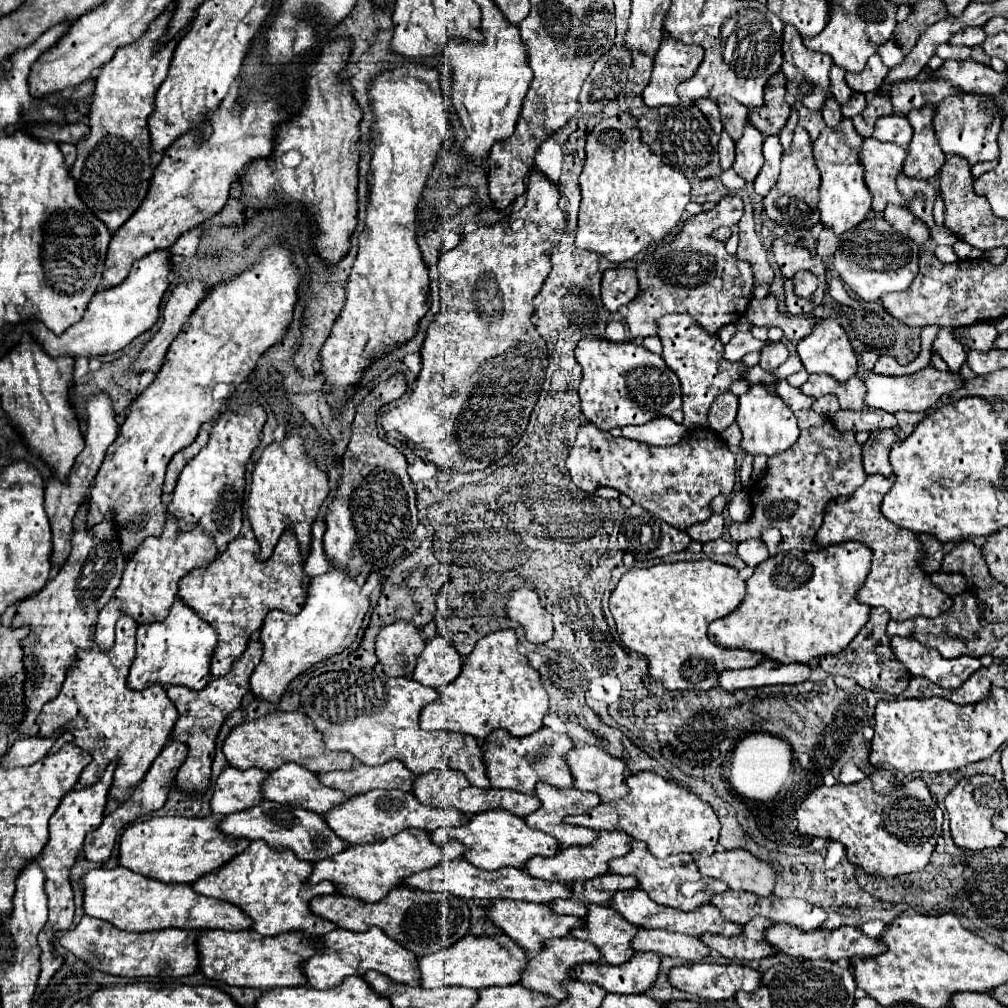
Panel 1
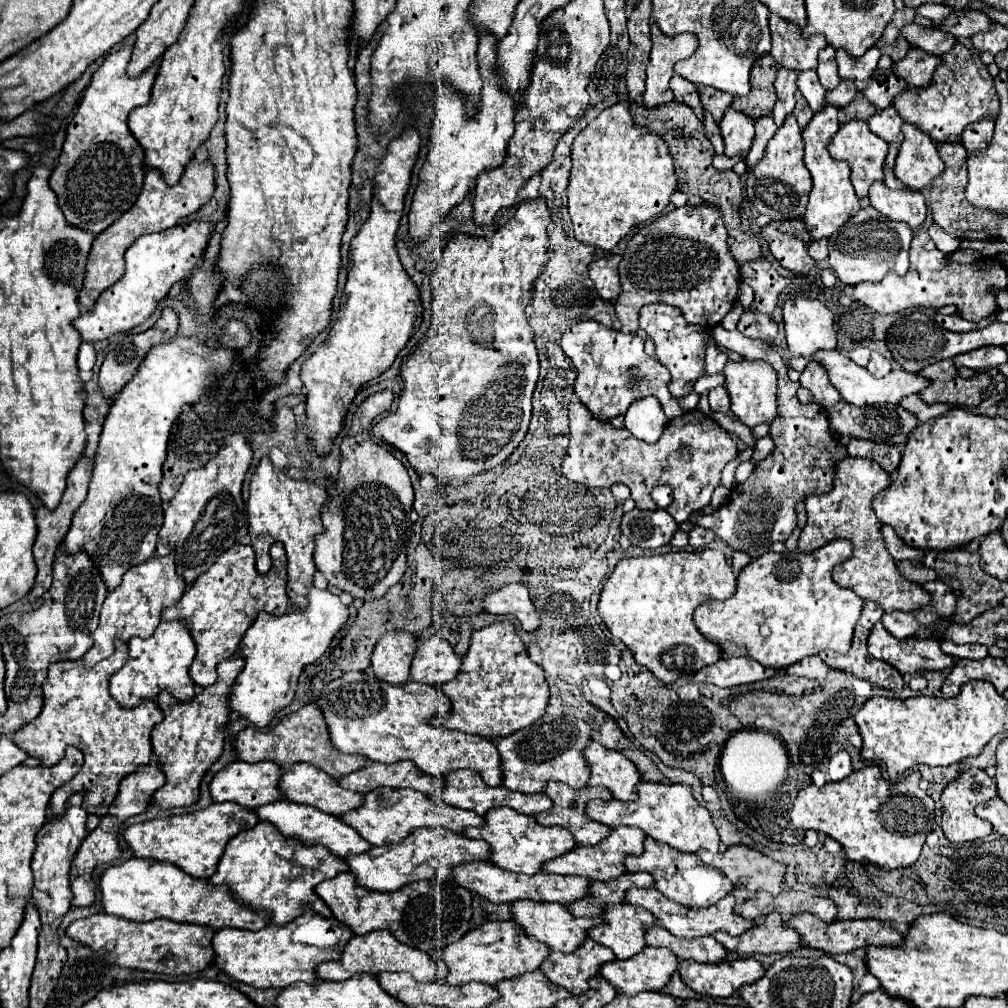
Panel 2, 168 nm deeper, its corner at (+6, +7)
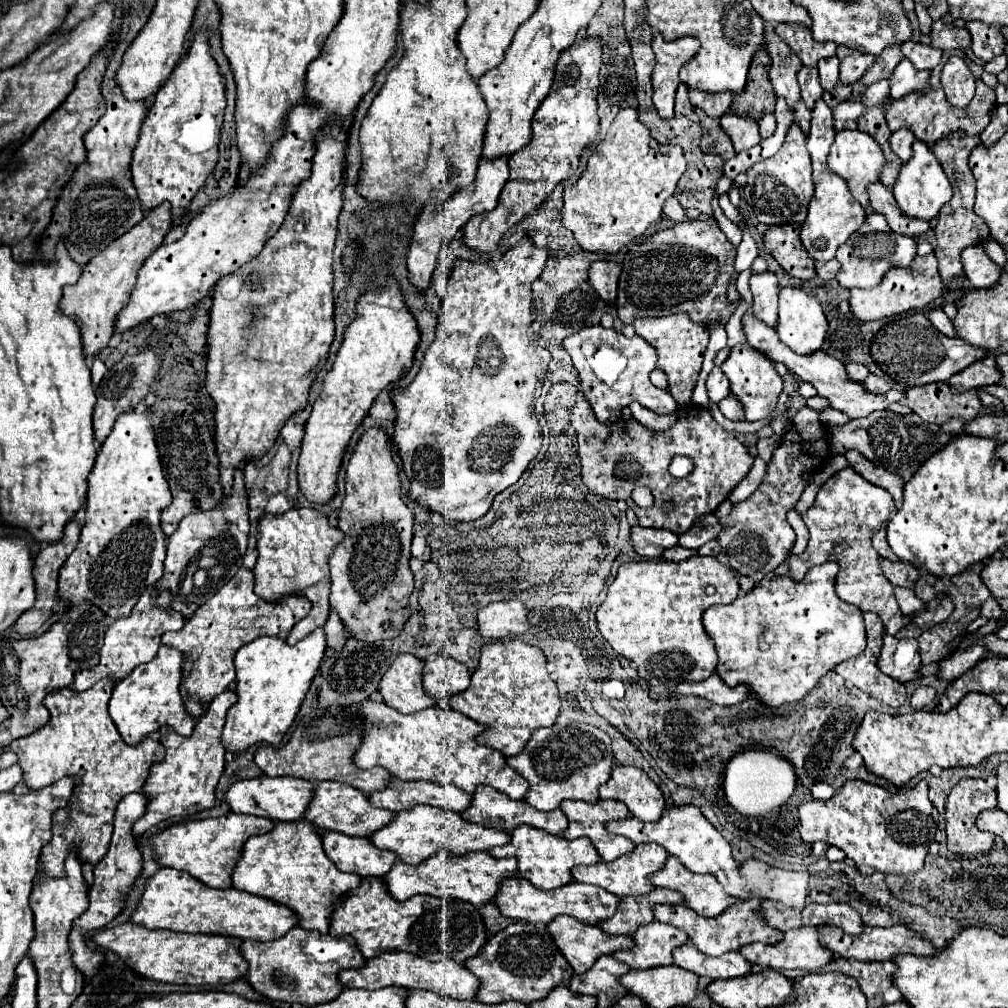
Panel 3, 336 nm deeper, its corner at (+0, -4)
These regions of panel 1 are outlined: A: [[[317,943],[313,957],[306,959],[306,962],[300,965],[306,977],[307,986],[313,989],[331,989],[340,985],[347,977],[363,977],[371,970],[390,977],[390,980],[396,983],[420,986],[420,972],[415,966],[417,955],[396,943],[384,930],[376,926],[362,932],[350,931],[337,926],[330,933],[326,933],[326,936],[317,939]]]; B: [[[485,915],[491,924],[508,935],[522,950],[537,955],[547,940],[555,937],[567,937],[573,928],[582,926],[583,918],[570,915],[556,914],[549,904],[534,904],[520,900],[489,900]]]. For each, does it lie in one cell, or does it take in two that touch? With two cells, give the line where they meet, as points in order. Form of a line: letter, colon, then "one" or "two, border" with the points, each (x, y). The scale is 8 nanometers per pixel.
A: one
B: one

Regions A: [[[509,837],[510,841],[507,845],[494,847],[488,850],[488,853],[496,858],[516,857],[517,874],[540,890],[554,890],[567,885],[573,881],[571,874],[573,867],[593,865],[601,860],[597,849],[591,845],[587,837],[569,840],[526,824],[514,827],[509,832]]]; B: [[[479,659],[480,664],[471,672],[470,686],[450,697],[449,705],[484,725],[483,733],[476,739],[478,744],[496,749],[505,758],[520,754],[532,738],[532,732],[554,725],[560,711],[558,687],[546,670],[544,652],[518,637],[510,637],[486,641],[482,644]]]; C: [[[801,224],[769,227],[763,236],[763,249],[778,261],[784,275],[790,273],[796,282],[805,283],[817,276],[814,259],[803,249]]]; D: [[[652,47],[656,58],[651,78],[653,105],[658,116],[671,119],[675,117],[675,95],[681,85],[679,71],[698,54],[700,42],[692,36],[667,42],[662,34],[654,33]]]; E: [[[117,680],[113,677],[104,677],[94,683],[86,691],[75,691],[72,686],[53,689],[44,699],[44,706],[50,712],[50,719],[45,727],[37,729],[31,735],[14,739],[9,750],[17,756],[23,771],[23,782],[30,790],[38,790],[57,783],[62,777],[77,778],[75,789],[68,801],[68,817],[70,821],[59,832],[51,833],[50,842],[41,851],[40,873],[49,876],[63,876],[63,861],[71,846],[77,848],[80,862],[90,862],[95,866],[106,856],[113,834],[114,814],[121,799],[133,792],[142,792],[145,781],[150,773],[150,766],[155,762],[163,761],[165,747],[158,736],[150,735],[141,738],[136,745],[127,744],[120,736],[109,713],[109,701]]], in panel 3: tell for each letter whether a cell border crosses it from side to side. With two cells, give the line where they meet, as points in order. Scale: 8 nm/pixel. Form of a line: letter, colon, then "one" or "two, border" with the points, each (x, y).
A: one
B: one
C: one
D: one
E: one

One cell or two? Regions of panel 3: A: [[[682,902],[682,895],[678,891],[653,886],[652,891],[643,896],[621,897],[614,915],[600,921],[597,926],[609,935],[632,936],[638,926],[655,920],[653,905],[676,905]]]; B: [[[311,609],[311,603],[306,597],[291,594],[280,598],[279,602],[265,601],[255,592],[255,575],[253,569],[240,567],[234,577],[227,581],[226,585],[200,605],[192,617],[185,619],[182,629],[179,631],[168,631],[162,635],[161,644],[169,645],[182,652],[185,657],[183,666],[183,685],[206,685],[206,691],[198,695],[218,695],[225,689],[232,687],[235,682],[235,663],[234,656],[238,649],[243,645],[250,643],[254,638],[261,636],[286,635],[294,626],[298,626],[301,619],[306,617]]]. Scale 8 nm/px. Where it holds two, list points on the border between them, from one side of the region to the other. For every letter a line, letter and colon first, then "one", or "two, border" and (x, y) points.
A: one
B: one

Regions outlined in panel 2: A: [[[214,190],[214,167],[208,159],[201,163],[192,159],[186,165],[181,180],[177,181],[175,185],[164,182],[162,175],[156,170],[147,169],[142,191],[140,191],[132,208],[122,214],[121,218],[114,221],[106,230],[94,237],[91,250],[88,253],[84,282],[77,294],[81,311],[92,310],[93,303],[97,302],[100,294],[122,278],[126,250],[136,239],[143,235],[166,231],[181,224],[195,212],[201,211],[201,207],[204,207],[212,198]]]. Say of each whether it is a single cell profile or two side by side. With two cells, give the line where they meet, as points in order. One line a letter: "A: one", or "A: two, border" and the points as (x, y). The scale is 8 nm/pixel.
A: one

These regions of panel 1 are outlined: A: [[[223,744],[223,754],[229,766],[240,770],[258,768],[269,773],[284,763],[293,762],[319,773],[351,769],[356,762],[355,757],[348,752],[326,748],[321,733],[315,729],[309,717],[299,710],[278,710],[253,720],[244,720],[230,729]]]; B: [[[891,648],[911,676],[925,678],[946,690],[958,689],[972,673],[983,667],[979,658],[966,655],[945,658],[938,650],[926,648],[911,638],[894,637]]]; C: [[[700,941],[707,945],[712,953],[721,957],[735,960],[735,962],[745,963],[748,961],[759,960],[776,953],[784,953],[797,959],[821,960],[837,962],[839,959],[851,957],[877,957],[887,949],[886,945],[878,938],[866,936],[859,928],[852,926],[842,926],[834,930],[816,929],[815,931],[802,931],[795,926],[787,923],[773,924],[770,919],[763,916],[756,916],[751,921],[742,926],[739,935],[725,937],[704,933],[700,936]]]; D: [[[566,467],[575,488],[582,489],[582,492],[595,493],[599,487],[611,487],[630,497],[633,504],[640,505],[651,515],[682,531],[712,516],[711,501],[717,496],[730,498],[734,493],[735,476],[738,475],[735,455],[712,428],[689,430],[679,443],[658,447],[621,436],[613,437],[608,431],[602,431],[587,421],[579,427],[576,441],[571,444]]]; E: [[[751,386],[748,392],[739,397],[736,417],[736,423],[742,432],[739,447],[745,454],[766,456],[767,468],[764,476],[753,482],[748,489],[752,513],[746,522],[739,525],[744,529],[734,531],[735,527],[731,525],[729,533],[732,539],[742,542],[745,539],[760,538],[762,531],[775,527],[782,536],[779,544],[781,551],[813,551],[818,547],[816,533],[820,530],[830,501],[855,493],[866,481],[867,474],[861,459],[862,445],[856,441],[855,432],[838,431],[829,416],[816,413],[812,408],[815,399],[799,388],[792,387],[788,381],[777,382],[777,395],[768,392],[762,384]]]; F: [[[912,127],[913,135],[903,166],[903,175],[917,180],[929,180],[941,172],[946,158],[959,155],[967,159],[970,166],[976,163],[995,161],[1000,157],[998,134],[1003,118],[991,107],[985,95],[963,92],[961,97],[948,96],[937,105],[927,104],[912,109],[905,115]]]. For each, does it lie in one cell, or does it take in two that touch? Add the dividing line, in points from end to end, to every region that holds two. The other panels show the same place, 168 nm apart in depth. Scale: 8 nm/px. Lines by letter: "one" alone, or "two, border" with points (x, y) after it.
A: one
B: one
C: two, border (772, 923), (764, 932), (764, 937), (777, 952)
D: one
E: two, border (776, 395), (790, 409), (795, 418), (798, 436), (789, 448), (767, 458)
F: two, border (935, 106), (932, 125), (939, 146), (947, 157)

